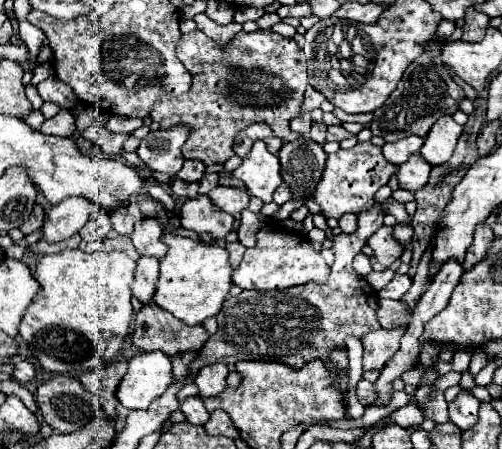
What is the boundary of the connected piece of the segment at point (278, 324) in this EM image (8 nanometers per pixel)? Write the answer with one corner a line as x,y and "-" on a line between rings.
382,186
378,190
378,204
370,212
362,212
358,216
358,230
352,234
338,234
332,238
332,252
336,256
330,276
326,284
302,284
292,286
286,290
244,290
240,296
226,298
226,304
222,306
222,312
218,312
218,332
208,338
208,342
202,346
198,358
190,364
192,376
202,366
224,362
224,364
238,364
242,360
272,360
288,364
290,368
302,368
304,362
310,362
314,358
324,360
328,372
336,376
338,390
342,394
342,400
346,402
348,394
348,370
338,368
328,360
328,356
334,350
346,348
346,338
362,338
368,332
374,332
380,328
380,322
376,318
378,310
378,294
376,290
364,282
356,270
352,268
354,256
362,250
362,246
368,240
368,234
374,234
384,222
384,212
380,208
382,202
386,202
392,196
390,186

